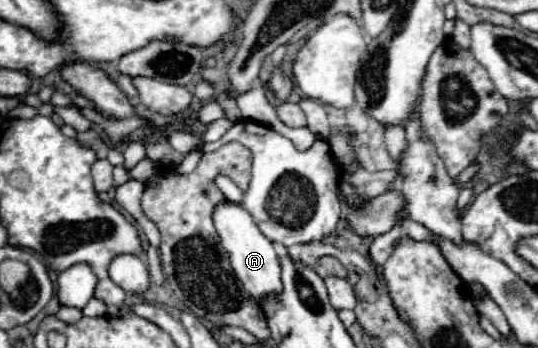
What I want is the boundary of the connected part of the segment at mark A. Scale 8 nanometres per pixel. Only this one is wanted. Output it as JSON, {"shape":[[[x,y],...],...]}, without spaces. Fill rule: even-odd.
{"shape":[[[226,201],[216,207],[214,225],[220,235],[222,247],[226,249],[226,253],[230,257],[236,277],[244,283],[244,289],[252,295],[252,299],[256,299],[260,303],[264,297],[280,295],[282,293],[280,259],[274,251],[274,245],[264,237],[264,233],[260,233],[258,225],[252,221],[252,215],[242,205]]]}

